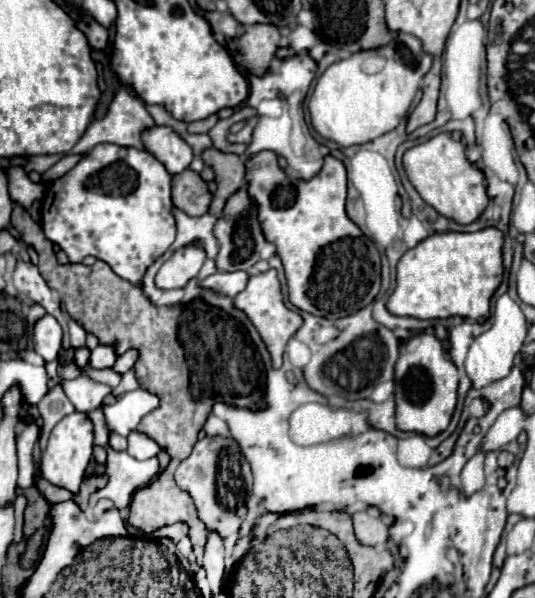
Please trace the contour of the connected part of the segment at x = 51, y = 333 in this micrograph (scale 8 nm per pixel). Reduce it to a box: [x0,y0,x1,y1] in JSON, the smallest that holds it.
[33,314,63,362]

